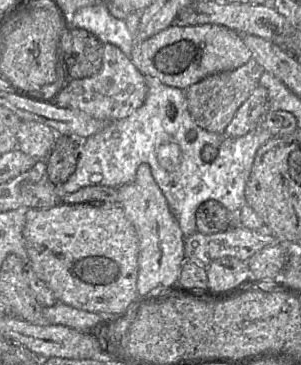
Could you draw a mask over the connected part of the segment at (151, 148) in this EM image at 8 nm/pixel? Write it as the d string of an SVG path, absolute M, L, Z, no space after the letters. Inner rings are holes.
M145 76L148 92L144 103L128 117L109 122L100 132L81 140L76 170L61 186L56 186L62 194L74 193L87 186L107 186L118 188L131 183L136 178L140 164L150 166L152 176L165 196L176 217L184 238L195 233L196 210L207 200L216 200L228 212L238 213L245 202L245 187L258 149L273 136L261 124L245 136L226 137L224 133L209 132L199 127L191 118L188 110L185 90L163 84L152 76ZM196 132L196 138L188 141L186 134ZM206 145L219 146L217 156L209 163L201 159L201 151Z

